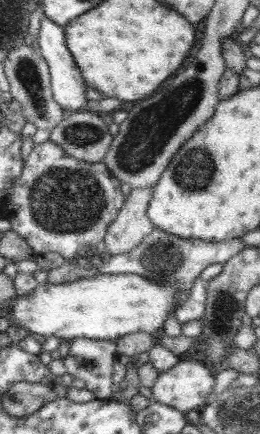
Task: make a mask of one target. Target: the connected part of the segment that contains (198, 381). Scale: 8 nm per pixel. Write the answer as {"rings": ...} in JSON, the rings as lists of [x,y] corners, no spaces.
{"rings":[[[180,360],[173,368],[160,372],[151,392],[157,403],[189,413],[205,405],[215,379],[204,364]]]}

